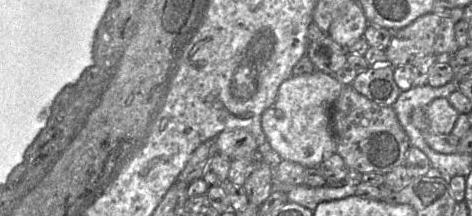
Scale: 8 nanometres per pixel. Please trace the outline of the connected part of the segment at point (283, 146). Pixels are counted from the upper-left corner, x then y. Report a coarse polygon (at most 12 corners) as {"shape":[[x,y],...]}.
{"shape":[[319,70],[281,83],[263,112],[279,159],[317,167],[336,153],[343,86]]}

